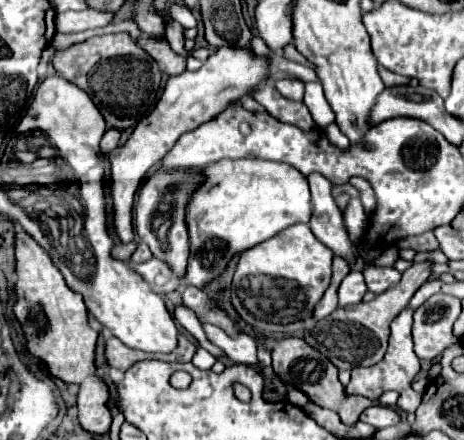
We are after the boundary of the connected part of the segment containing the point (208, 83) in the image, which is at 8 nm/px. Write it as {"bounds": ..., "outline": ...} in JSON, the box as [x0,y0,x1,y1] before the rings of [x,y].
{"bounds":[109,46,269,242],"outline":[[[223,46],[207,58],[207,62],[195,72],[183,72],[171,76],[165,84],[163,96],[157,106],[145,116],[133,130],[131,138],[121,146],[109,152],[111,160],[111,184],[113,184],[113,212],[115,212],[115,230],[121,242],[133,240],[133,200],[139,190],[145,174],[163,160],[163,156],[175,146],[181,134],[195,130],[199,124],[209,122],[223,112],[233,102],[239,102],[241,96],[251,94],[259,84],[265,84],[269,76],[269,58],[257,56],[251,48]]]}

